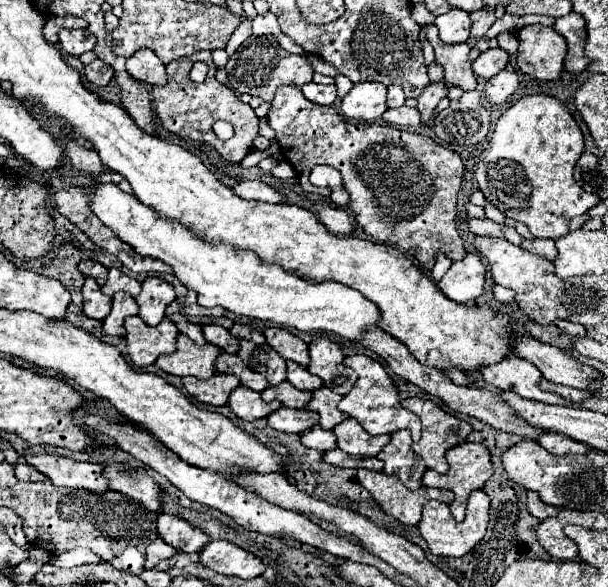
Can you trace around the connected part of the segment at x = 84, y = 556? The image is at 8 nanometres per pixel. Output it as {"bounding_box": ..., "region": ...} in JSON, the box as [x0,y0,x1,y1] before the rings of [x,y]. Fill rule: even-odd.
{"bounding_box":[49,548,105,568],"region":[[[77,548],[77,550],[71,550],[71,552],[54,555],[49,563],[59,567],[71,568],[81,566],[81,564],[103,564],[103,562],[105,560],[101,560],[89,548]]]}

